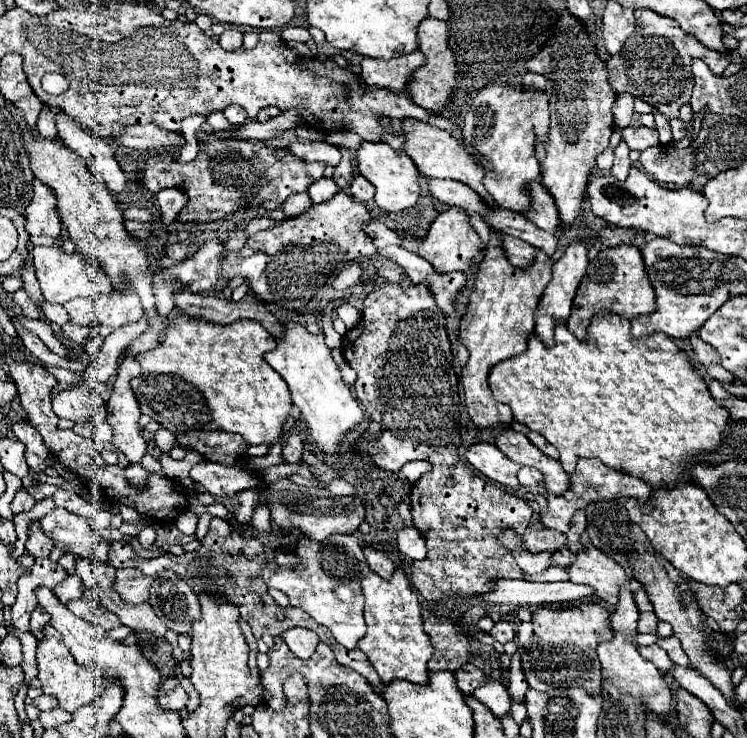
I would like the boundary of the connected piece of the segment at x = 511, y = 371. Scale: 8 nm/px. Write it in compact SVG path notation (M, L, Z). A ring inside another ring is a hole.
M603 311L591 319L585 341L569 333L565 321L557 321L553 347L545 347L535 333L529 335L527 347L519 357L501 361L491 369L489 387L497 401L511 407L517 423L541 433L557 447L561 465L569 475L575 471L577 457L597 457L613 469L625 469L629 475L647 481L655 491L659 487L673 487L693 457L719 447L729 411L715 403L705 381L689 363L687 353L667 335L653 333L647 339L637 339L629 333L627 319Z

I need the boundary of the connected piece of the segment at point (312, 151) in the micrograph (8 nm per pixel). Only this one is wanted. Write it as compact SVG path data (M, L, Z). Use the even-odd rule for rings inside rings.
M295 141L289 151L293 155L303 159L303 161L320 161L325 165L337 165L339 159L341 159L341 153L337 147L325 143L325 141L309 141L309 143L301 143L301 141Z

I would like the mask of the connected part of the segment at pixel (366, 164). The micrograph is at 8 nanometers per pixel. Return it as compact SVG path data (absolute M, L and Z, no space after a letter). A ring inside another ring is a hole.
M361 141L361 147L357 151L357 171L363 175L367 181L375 185L375 203L389 213L399 213L407 207L413 207L419 199L419 171L411 157L405 153L399 153L391 149L387 143L371 143L371 141Z

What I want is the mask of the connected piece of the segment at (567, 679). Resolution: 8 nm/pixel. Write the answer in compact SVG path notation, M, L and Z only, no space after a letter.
M581 603L577 607L537 607L533 609L533 637L529 647L525 647L521 655L523 673L527 683L537 691L549 691L549 689L565 689L565 687L585 687L587 691L601 691L601 663L597 659L595 647L599 641L611 639L609 623L609 611L601 603Z

